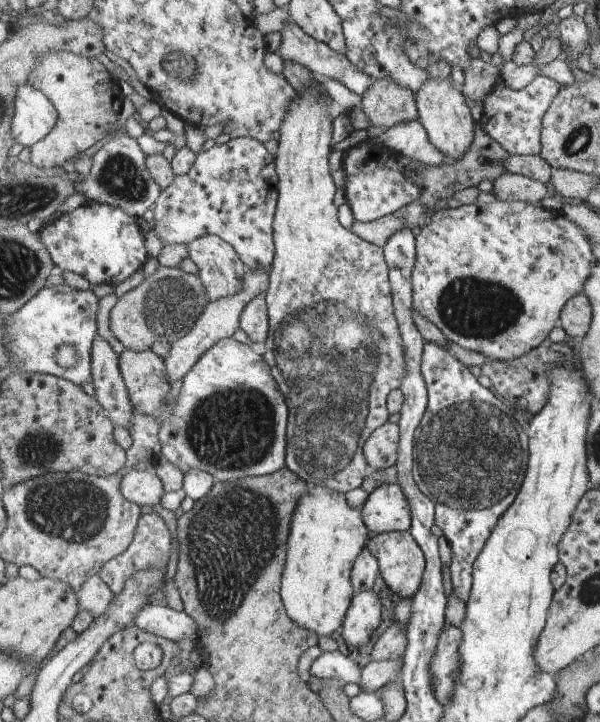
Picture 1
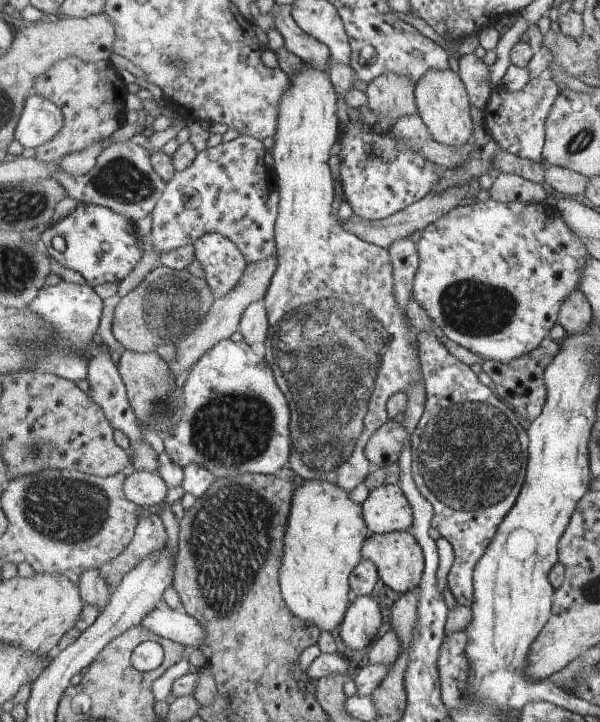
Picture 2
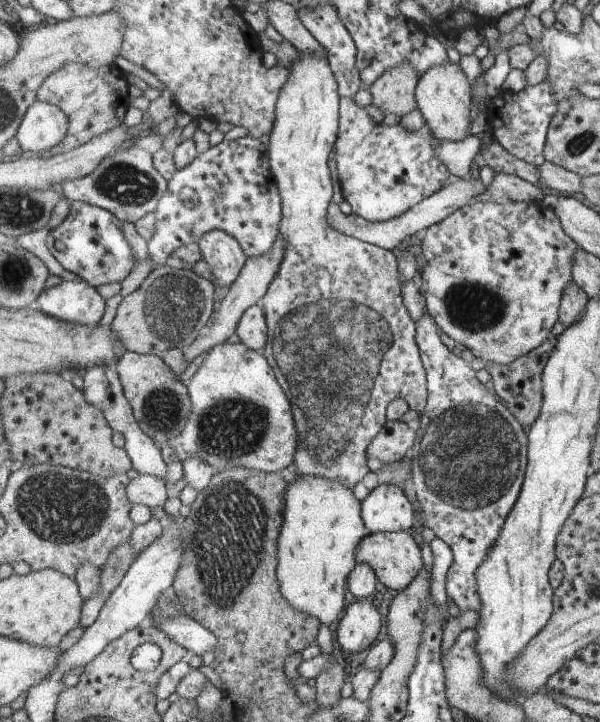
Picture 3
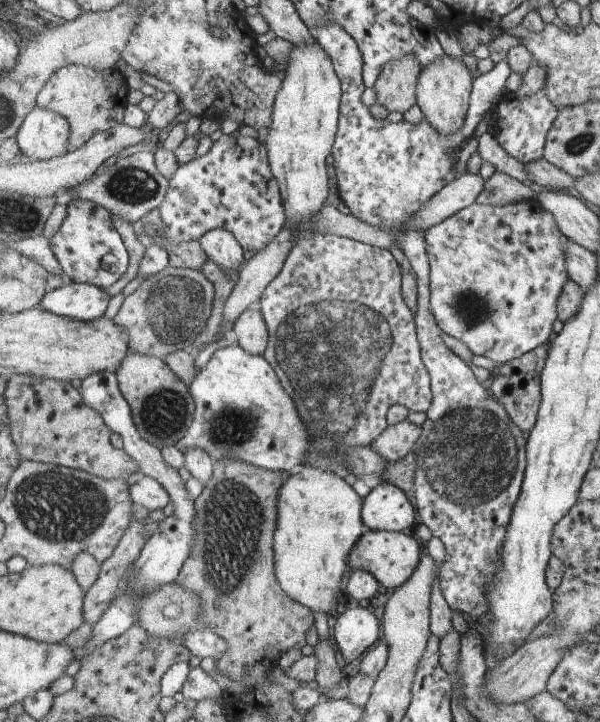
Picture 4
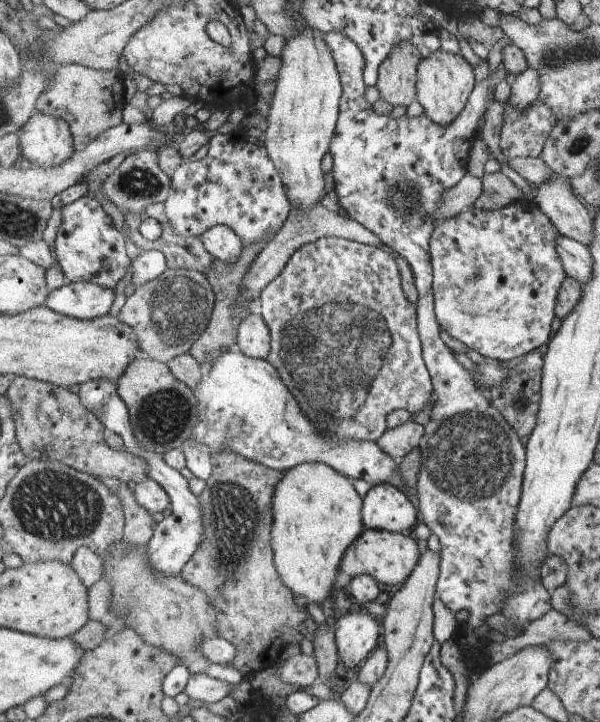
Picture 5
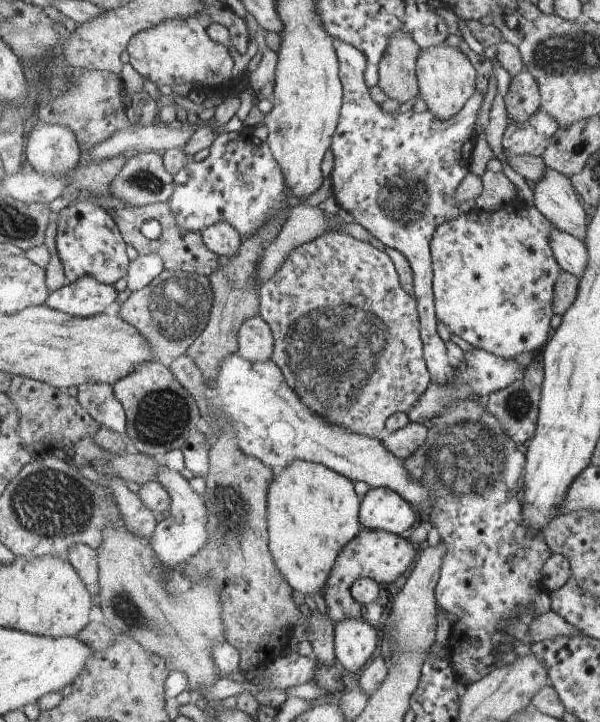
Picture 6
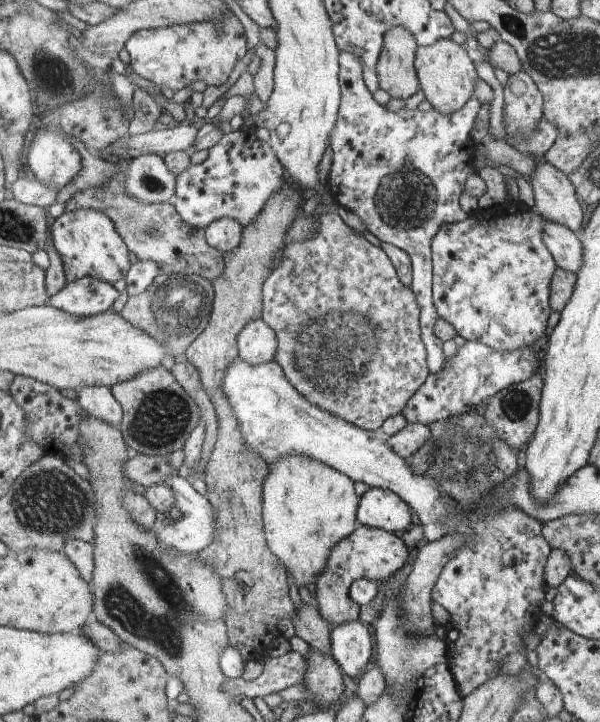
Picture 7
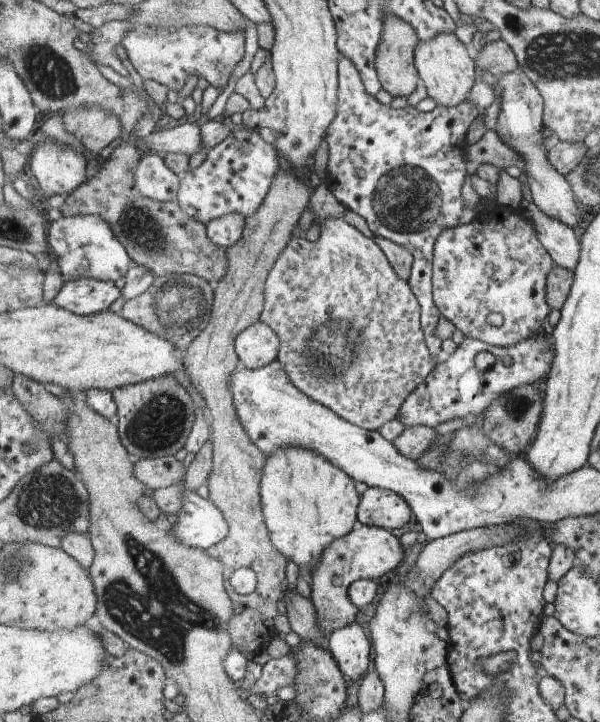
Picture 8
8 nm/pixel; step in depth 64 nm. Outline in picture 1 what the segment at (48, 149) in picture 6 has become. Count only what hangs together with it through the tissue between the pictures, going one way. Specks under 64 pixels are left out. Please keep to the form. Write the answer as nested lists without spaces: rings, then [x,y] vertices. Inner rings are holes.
[[[21,86],[15,101],[13,118],[13,138],[23,146],[32,147],[51,134],[57,126],[59,112],[40,90],[33,86]]]

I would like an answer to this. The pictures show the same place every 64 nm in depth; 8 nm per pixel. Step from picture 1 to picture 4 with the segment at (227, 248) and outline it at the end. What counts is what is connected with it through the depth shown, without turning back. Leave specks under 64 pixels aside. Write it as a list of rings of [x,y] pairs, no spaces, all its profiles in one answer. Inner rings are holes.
[[[225,228],[211,229],[199,241],[209,261],[219,264],[225,271],[240,271],[247,261],[244,246]]]

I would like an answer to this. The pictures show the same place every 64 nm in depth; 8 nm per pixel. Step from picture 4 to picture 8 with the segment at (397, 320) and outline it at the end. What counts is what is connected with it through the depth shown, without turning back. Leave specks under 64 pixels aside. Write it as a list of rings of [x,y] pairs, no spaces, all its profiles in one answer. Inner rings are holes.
[[[331,218],[325,224],[321,225],[321,234],[317,241],[306,240],[302,235],[293,236],[289,246],[281,254],[276,265],[271,270],[265,284],[265,306],[260,320],[269,323],[273,330],[281,338],[281,348],[278,360],[283,364],[293,384],[296,384],[305,394],[326,407],[333,409],[335,414],[341,418],[352,422],[353,424],[365,427],[367,430],[379,431],[382,426],[393,419],[397,419],[401,412],[403,402],[407,400],[409,394],[419,388],[423,382],[428,380],[429,374],[436,369],[438,360],[433,358],[432,351],[429,350],[428,343],[425,340],[425,334],[422,327],[421,317],[422,308],[410,281],[401,278],[394,269],[392,262],[384,250],[375,242],[375,239],[363,236],[357,228],[347,224],[343,218]]]

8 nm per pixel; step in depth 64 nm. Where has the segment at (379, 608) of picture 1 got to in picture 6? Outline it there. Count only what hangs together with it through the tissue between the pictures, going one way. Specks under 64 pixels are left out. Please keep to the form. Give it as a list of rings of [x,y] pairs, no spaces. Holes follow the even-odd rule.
[[[353,618],[336,623],[335,652],[345,671],[361,674],[365,664],[379,647],[379,634],[365,618]]]

